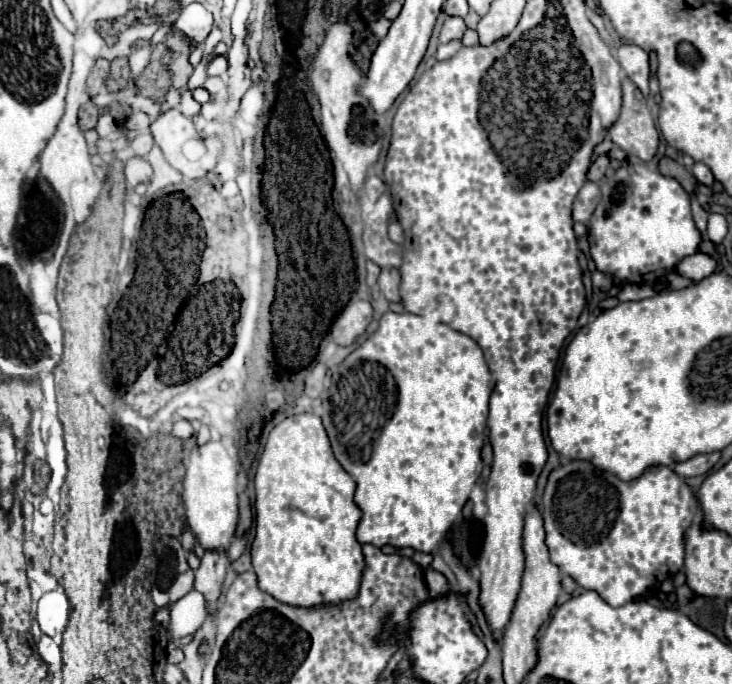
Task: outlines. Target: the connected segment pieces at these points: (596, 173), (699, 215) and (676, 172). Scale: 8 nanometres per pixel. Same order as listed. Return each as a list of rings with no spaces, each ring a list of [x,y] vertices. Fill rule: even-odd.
[[[607,155],[597,157],[593,161],[591,169],[589,169],[589,181],[601,181],[603,175],[605,175],[605,171],[607,171],[607,167],[609,167],[609,157]]]
[[[691,195],[691,209],[693,209],[693,219],[695,219],[697,227],[705,233],[705,227],[707,227],[707,211],[697,201],[697,195]]]
[[[663,157],[663,159],[659,161],[659,171],[661,171],[663,175],[667,175],[667,177],[677,179],[687,193],[695,193],[697,181],[695,181],[695,177],[691,175],[691,171],[687,171],[679,161],[669,159],[669,157]]]

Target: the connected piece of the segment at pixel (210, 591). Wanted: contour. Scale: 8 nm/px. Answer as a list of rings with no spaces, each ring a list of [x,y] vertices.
[[[205,549],[205,555],[201,557],[201,565],[195,571],[195,589],[205,595],[209,609],[215,607],[215,601],[221,593],[225,571],[227,571],[227,553]]]

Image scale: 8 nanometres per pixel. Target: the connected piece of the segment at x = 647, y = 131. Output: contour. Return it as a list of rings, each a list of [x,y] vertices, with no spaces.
[[[631,79],[623,81],[623,109],[617,123],[611,127],[609,137],[617,147],[629,151],[641,161],[651,161],[657,153],[659,133],[643,93],[633,85]]]

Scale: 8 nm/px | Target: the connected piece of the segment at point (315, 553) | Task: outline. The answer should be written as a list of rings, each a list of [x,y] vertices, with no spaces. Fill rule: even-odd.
[[[299,413],[299,415],[291,415],[285,417],[281,423],[277,423],[265,443],[263,455],[259,459],[259,473],[255,475],[255,539],[251,545],[251,559],[253,559],[253,569],[257,573],[259,579],[259,587],[273,595],[277,601],[287,603],[287,605],[295,605],[295,607],[315,607],[315,605],[331,605],[331,603],[341,603],[347,599],[353,599],[359,591],[359,583],[361,583],[361,573],[365,567],[365,559],[361,553],[361,543],[355,539],[355,529],[357,523],[361,519],[361,509],[355,505],[353,501],[353,493],[355,493],[355,481],[353,477],[339,465],[339,461],[333,457],[327,433],[323,429],[323,423],[317,415],[313,413]]]

